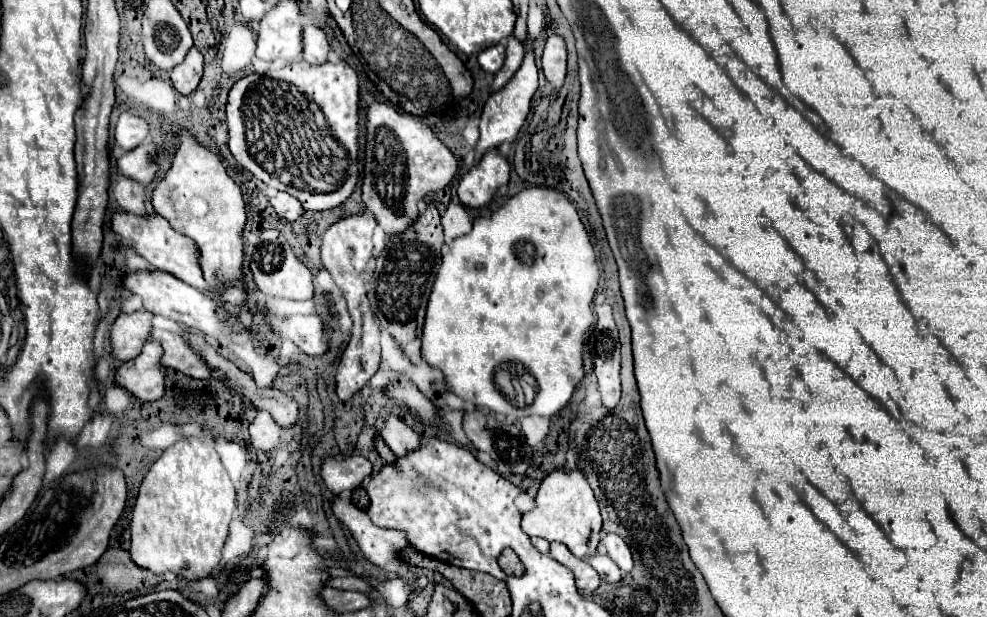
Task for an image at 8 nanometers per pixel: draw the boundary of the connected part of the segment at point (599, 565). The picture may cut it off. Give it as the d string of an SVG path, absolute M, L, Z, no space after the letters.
M593 555L589 559L589 565L601 575L601 579L605 579L609 583L619 583L623 579L621 569L607 555Z

